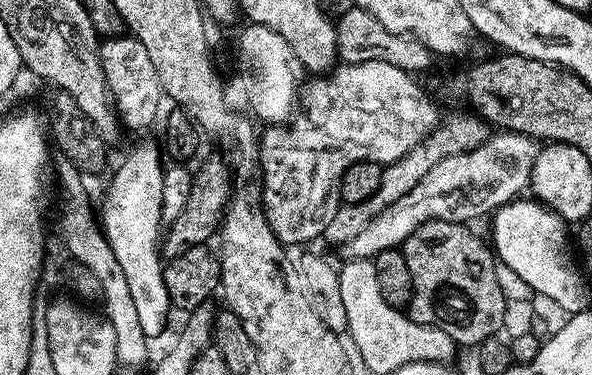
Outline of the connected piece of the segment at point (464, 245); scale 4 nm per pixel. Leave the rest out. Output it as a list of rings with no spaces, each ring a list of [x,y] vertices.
[[[426,222],[420,230],[403,241],[402,252],[405,264],[413,275],[413,296],[409,307],[409,317],[423,326],[440,329],[452,338],[460,347],[478,347],[486,338],[494,338],[502,331],[505,310],[509,298],[501,292],[497,258],[492,247],[483,243],[466,225],[457,222]]]

